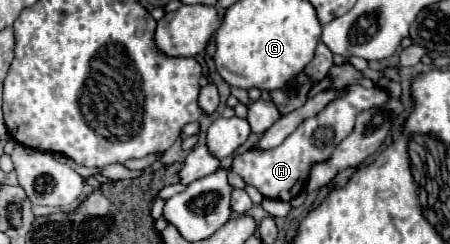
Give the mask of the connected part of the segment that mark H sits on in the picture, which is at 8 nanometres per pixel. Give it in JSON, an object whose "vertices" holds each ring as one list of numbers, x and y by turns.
{"vertices":[[350,85,346,97,336,99,328,103,316,117,304,119,300,127,284,139,282,145,268,149,268,151,244,151,234,157,232,171,238,173,248,185,254,185,264,197,268,199,280,199,280,201,292,201,298,193,302,193,308,173,312,165,328,161,334,153,334,149,352,133,356,115,364,109,372,109,378,105,378,101,388,101,388,93,380,89,378,85,366,89,362,85]]}

